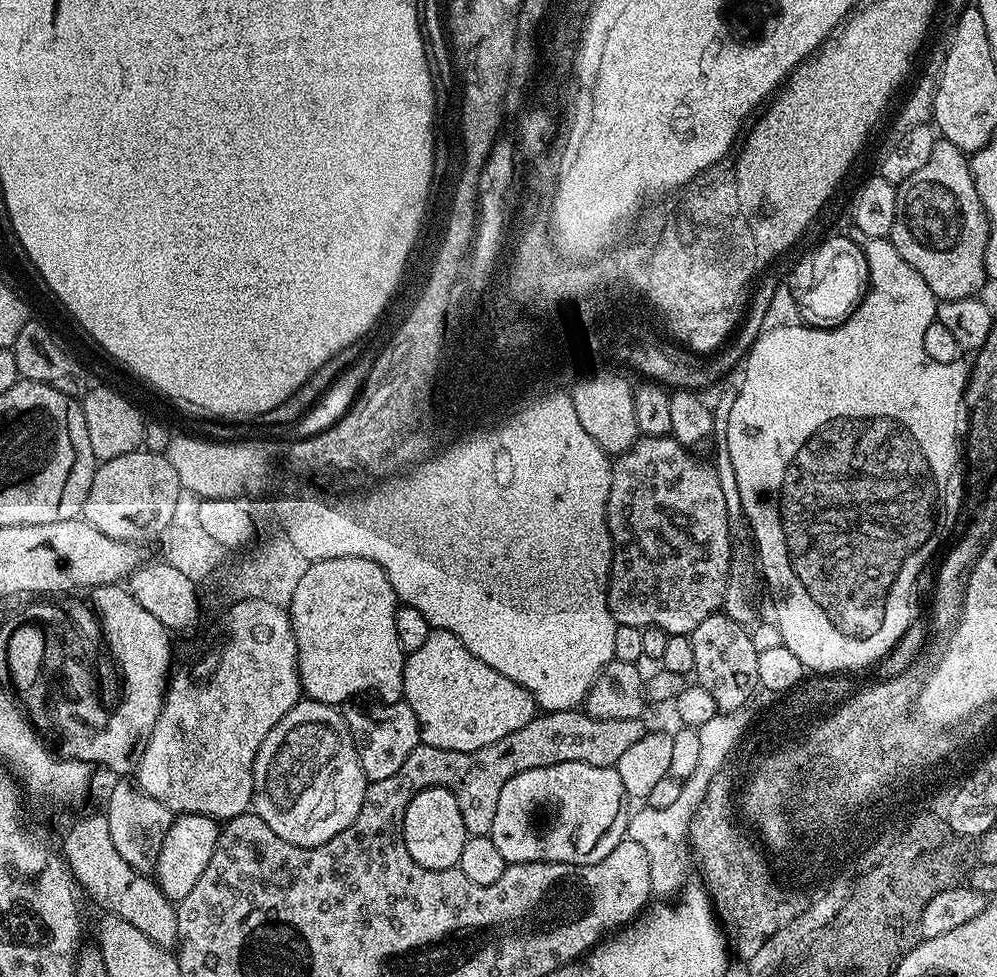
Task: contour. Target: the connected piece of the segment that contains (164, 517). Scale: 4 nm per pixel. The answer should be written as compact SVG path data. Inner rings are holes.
M137 450L122 454L122 458L105 460L97 467L82 518L94 530L124 544L142 546L147 540L159 541L175 518L180 489L178 474L165 453Z

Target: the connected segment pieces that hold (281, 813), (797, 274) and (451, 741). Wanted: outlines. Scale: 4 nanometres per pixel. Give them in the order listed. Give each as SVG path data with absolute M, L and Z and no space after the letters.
M301 698L266 734L262 746L258 746L258 754L254 758L252 771L252 808L286 842L303 848L313 848L319 844L330 842L334 834L346 830L358 818L358 810L362 810L362 802L366 798L366 790L370 781L364 777L362 766L358 762L356 743L348 729L348 721L330 704L317 700Z
M832 236L818 245L792 272L792 288L797 302L808 310L805 319L830 324L847 319L862 296L868 277L868 262L863 247L851 237Z
M439 630L429 631L426 642L418 646L418 650L407 653L404 661L404 695L403 703L414 710L414 718L418 718L421 741L447 752L473 752L479 748L498 742L498 738L506 738L506 734L514 734L514 730L522 730L526 722L537 715L536 700L518 682L510 682L506 674L498 674L498 670L490 670L486 662L474 658L452 632Z

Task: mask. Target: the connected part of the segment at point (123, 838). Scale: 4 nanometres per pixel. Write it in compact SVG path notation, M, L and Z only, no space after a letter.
M116 783L120 784L113 786L112 793L108 796L108 808L106 807L106 815L110 822L110 839L114 841L118 854L134 871L141 874L151 873L156 867L156 859L172 825L174 813L162 802L141 792L135 783Z

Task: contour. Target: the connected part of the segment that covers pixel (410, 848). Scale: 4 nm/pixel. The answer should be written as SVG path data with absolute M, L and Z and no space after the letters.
M427 788L410 798L410 806L406 806L404 815L404 841L410 858L414 858L418 866L431 872L455 869L469 835L462 810L458 810L458 802L449 788Z

